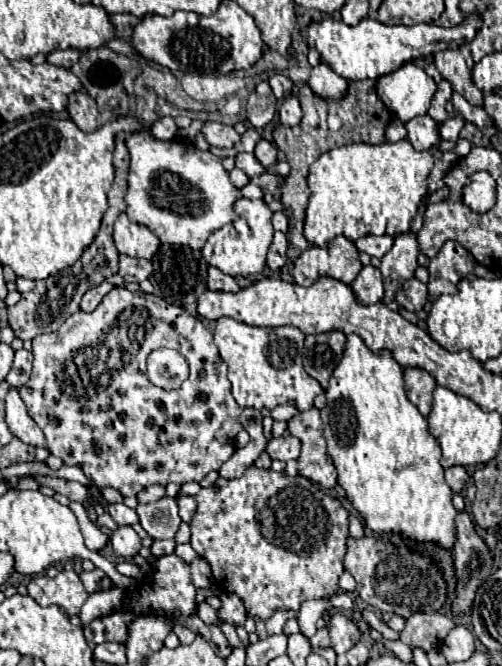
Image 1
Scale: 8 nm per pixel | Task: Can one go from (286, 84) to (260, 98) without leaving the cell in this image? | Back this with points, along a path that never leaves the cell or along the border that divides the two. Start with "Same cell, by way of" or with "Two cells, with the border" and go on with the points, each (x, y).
Two cells, with the border (266, 79), (270, 83), (270, 86), (272, 87), (274, 96), (276, 96), (276, 98), (279, 101)

